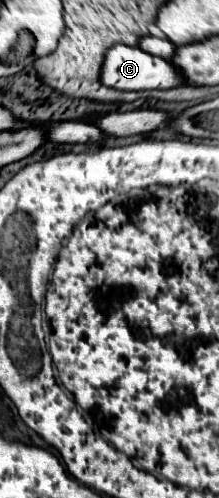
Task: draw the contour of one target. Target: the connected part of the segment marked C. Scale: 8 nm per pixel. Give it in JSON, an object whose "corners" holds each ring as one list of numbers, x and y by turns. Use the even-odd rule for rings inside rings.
{"corners":[[115,45,107,51,107,57,103,61,101,77,103,85,119,89,119,91,147,91,147,89,171,89,177,85,183,85,181,73,165,59,153,57,149,53,143,53,141,49,127,47,127,45]]}

